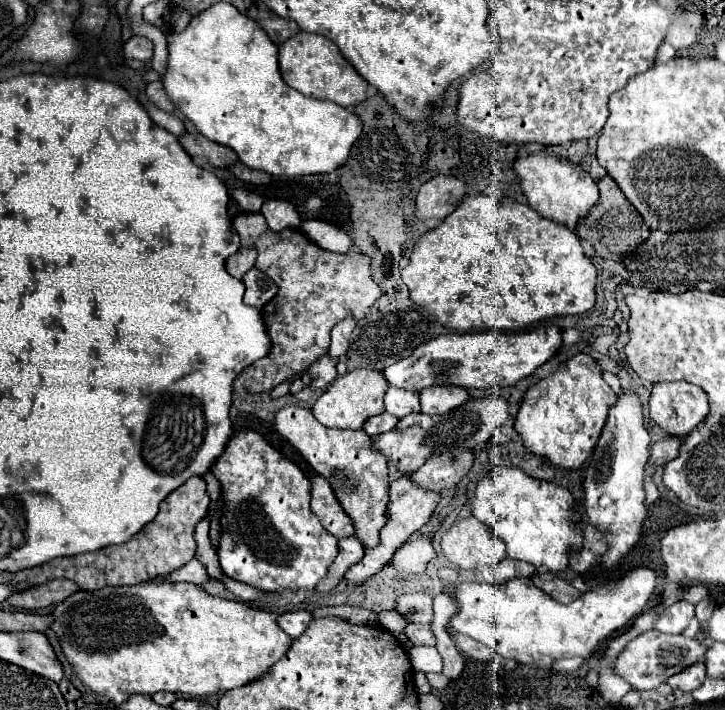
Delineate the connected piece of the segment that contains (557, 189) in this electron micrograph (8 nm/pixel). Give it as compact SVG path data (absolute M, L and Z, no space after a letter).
M533 153L525 159L519 159L515 163L515 171L521 177L521 187L523 187L523 193L527 195L529 205L543 217L549 217L551 221L567 225L567 229L571 231L577 229L579 221L587 217L587 213L599 201L597 183L589 177L589 173L585 173L581 167L569 161L561 161L555 155Z

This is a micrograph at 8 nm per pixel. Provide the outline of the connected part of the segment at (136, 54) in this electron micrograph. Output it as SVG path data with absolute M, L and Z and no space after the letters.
M131 37L125 47L123 53L127 59L139 59L139 61L151 61L153 57L153 43L145 37Z

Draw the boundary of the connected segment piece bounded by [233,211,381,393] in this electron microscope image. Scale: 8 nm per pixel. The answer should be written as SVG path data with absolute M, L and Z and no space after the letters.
M237 213L233 229L241 237L243 249L255 249L255 267L267 273L275 285L277 295L263 307L263 321L271 337L269 353L243 369L243 385L251 393L265 393L279 383L303 373L311 361L319 361L327 353L331 329L347 319L363 319L371 311L371 303L381 297L381 287L371 275L371 257L351 247L347 253L331 253L305 237L301 229L271 231L263 213Z

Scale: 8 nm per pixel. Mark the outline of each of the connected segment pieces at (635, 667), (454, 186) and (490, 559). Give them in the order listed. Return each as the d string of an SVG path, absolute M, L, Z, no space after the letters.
M649 629L641 635L637 635L633 641L627 643L627 647L619 653L615 659L615 675L625 679L633 689L655 689L663 681L667 681L671 675L683 671L687 665L693 665L705 655L707 647L695 639L687 639L683 635L665 635L657 629Z
M437 175L421 185L415 199L415 217L419 221L439 219L443 221L451 209L455 209L465 195L465 183L453 177Z
M475 517L451 525L441 537L443 555L459 569L497 565L505 557L505 545Z

